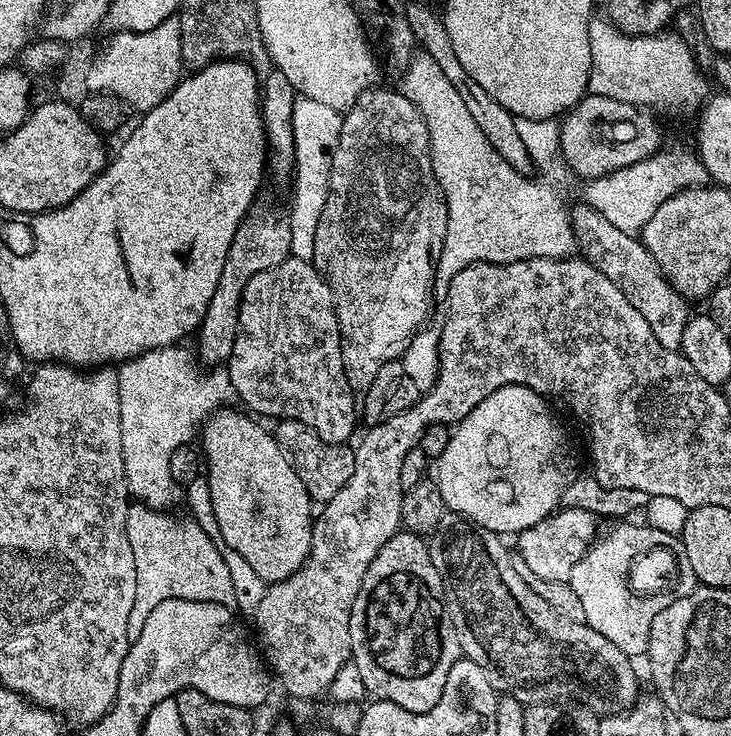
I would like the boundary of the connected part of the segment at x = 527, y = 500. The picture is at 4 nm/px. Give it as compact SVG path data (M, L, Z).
M517 384L502 386L498 390L494 390L494 394L482 398L482 402L478 402L478 406L474 406L474 410L470 410L470 414L466 414L466 418L462 418L459 424L451 429L446 442L446 450L442 450L442 454L435 457L434 460L434 479L444 499L445 509L449 513L464 516L467 520L473 520L479 528L488 528L497 534L505 534L504 532L519 534L525 532L530 526L542 522L542 518L551 516L560 508L560 499L566 486L570 486L570 482L574 479L574 471L572 472L572 460L568 457L568 436L564 433L559 418L552 413L552 408L547 402L549 403L541 393L530 390L526 386L518 386Z

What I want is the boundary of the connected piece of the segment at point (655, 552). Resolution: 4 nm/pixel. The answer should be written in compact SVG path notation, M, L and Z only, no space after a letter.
M620 522L608 537L597 539L588 553L574 566L571 585L574 594L578 594L578 602L582 602L582 614L584 623L588 624L606 642L614 642L618 650L622 650L629 658L643 657L648 650L650 642L650 626L670 602L678 598L686 598L698 587L698 581L694 574L694 566L690 566L690 558L686 558L683 539L679 535L671 536L660 528L647 528L644 524L632 524L636 522Z

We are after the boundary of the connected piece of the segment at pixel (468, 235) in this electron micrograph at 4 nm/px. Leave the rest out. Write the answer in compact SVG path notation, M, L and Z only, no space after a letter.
M423 54L413 55L408 62L409 68L420 68L420 102L417 104L422 118L426 122L426 130L430 130L430 158L432 169L440 189L444 192L444 201L448 217L444 223L444 245L438 253L438 272L444 278L451 278L471 264L485 260L491 264L510 264L519 260L534 258L554 258L562 260L573 255L576 239L572 233L570 208L560 197L556 188L543 184L540 180L528 180L525 173L514 170L490 142L486 142L486 134L474 123L474 117L466 110L466 105L454 90L454 85L442 74L438 62Z

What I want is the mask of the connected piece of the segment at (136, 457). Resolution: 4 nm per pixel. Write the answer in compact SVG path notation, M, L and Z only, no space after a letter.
M173 346L155 348L143 352L133 360L123 361L118 368L118 398L122 410L124 481L128 483L131 499L141 500L145 504L131 503L126 520L126 536L130 541L130 550L133 551L135 570L134 605L127 622L127 638L129 643L132 643L142 634L147 615L159 602L182 598L235 605L233 583L221 552L221 545L206 534L193 518L180 518L152 508L172 508L176 503L181 503L181 485L176 484L174 478L170 478L170 454L174 454L174 450L191 445L195 436L197 439L204 421L218 409L231 405L237 399L237 393L223 367L216 366L209 370L201 366L197 357L191 351L188 353L184 346Z

